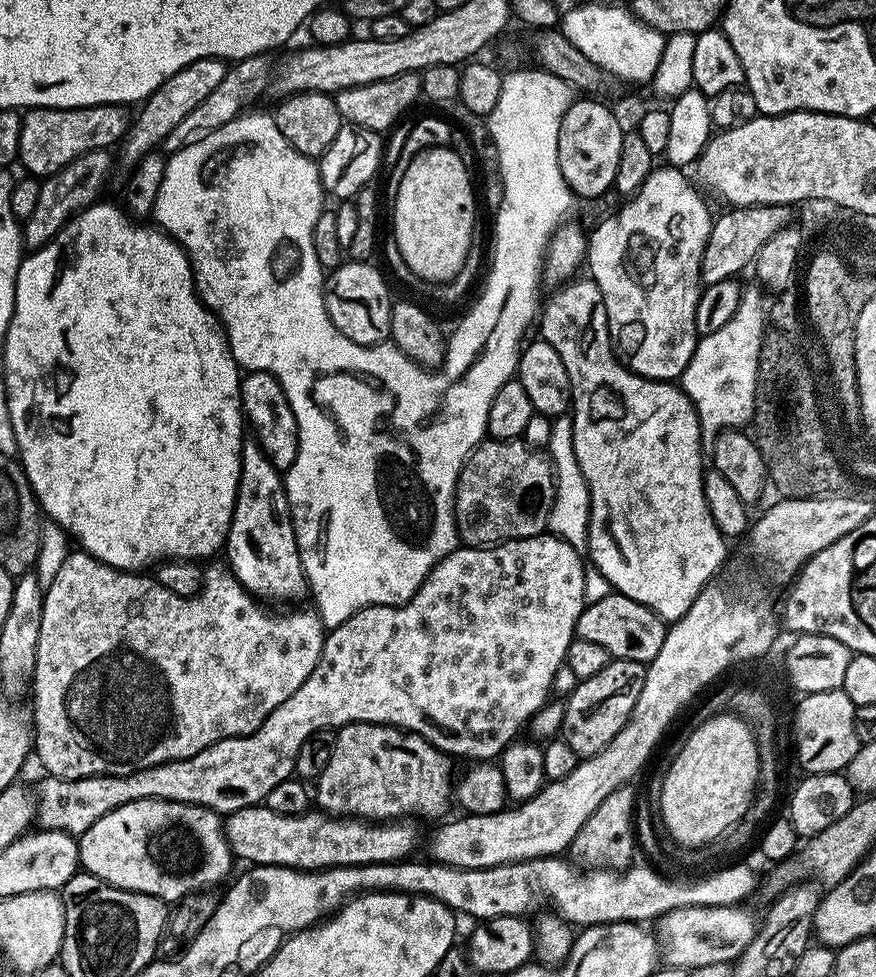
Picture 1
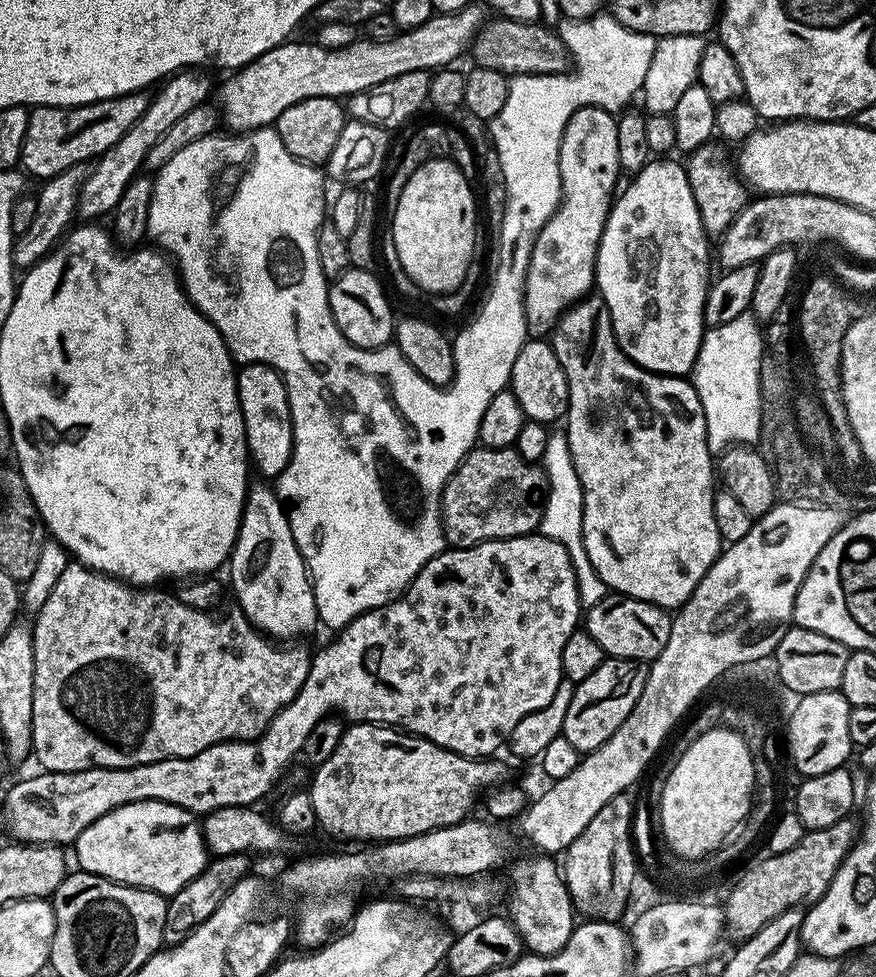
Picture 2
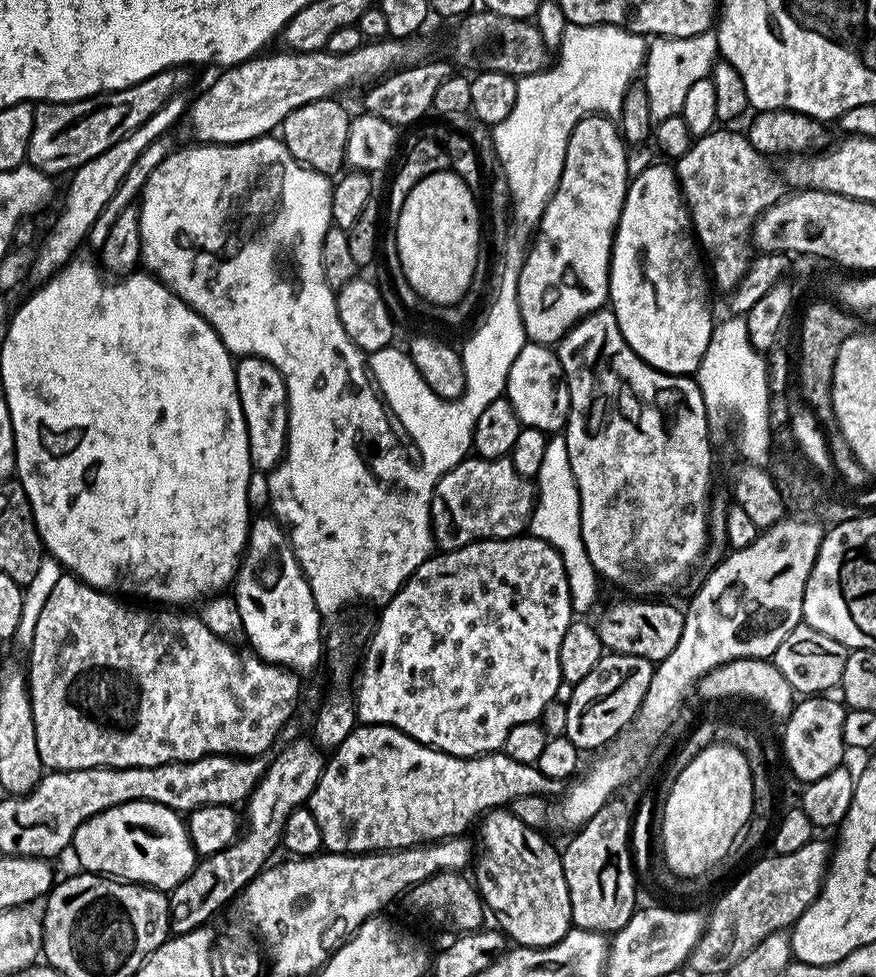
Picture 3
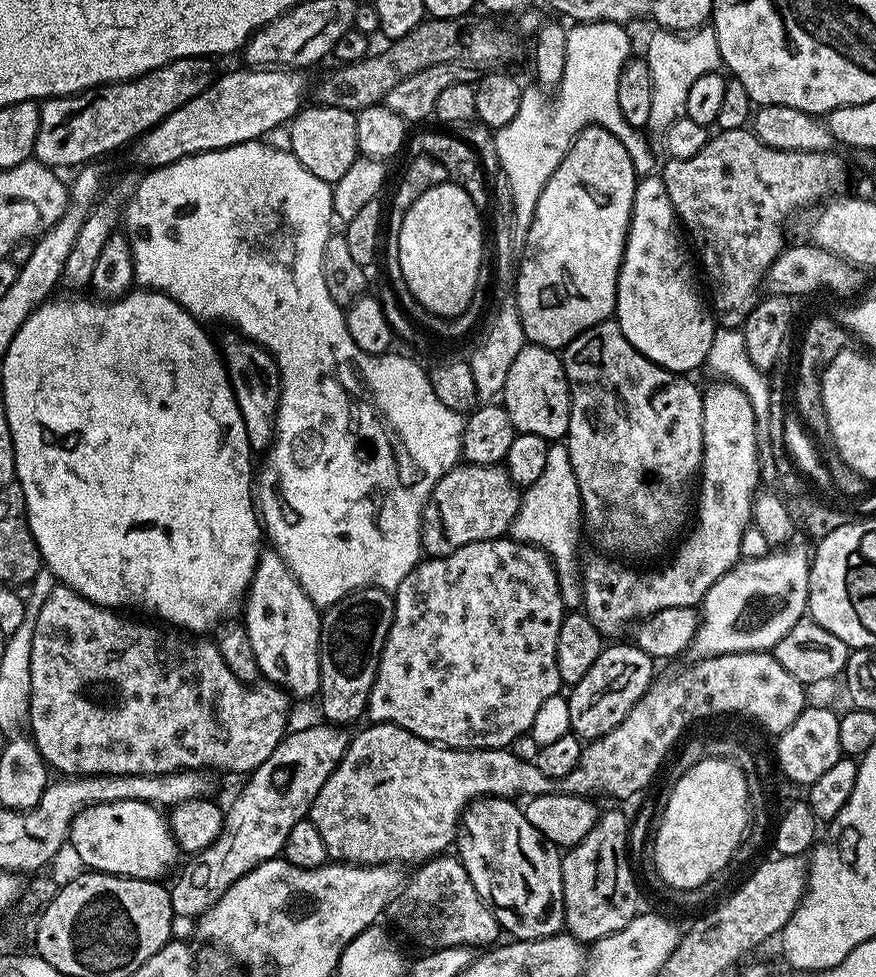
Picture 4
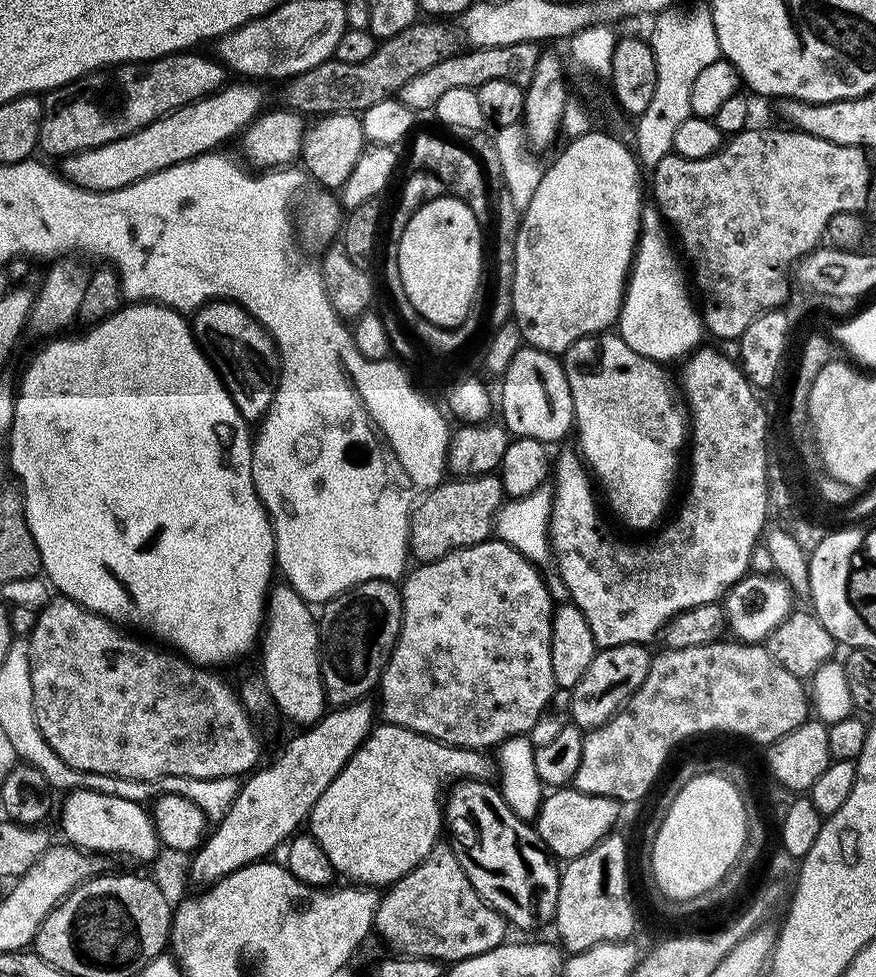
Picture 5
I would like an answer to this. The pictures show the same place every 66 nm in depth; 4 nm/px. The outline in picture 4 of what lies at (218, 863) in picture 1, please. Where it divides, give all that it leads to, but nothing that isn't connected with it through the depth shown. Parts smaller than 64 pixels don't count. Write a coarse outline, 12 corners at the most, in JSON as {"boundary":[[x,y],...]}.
{"boundary":[[92,804],[72,819],[85,869],[163,881],[178,845],[159,807]]}

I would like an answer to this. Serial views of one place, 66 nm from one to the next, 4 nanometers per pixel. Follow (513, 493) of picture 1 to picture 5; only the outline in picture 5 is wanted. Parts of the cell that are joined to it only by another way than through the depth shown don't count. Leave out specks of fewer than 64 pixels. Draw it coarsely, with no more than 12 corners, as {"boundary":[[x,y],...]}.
{"boundary":[[499,475],[445,479],[415,505],[411,555],[489,539]]}

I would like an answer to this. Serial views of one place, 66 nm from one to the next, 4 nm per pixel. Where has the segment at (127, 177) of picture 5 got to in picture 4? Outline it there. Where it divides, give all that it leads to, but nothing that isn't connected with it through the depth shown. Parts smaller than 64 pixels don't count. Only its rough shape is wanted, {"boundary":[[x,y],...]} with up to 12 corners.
{"boundary":[[240,66],[131,145],[151,170],[267,137],[303,71]]}

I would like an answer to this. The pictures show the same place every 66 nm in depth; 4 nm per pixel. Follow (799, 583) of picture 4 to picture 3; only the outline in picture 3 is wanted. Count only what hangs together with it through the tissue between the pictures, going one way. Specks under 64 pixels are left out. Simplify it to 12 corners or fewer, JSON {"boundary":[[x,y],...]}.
{"boundary":[[778,520],[686,607],[636,717],[565,787],[579,830],[647,766],[707,672],[775,657],[825,529]]}

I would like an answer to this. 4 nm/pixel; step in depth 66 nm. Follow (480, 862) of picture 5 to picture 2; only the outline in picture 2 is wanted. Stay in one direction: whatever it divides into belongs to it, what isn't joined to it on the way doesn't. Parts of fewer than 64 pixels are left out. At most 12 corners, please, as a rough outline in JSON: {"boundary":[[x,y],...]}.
{"boundary":[[551,855],[512,868],[507,915],[533,956],[553,956],[574,927]]}

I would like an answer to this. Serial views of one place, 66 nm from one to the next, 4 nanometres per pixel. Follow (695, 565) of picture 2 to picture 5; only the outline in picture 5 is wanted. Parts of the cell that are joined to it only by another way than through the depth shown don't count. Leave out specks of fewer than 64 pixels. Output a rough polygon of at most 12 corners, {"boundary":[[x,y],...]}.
{"boundary":[[612,330],[563,353],[578,451],[626,527],[665,519],[690,436]]}

